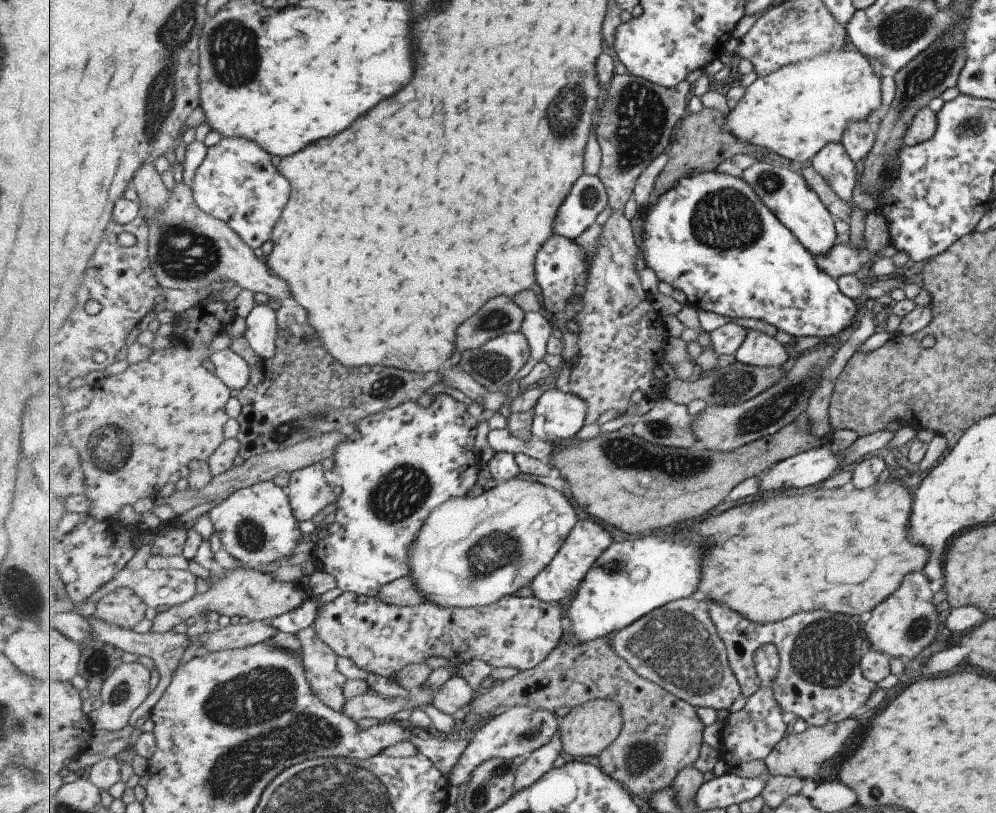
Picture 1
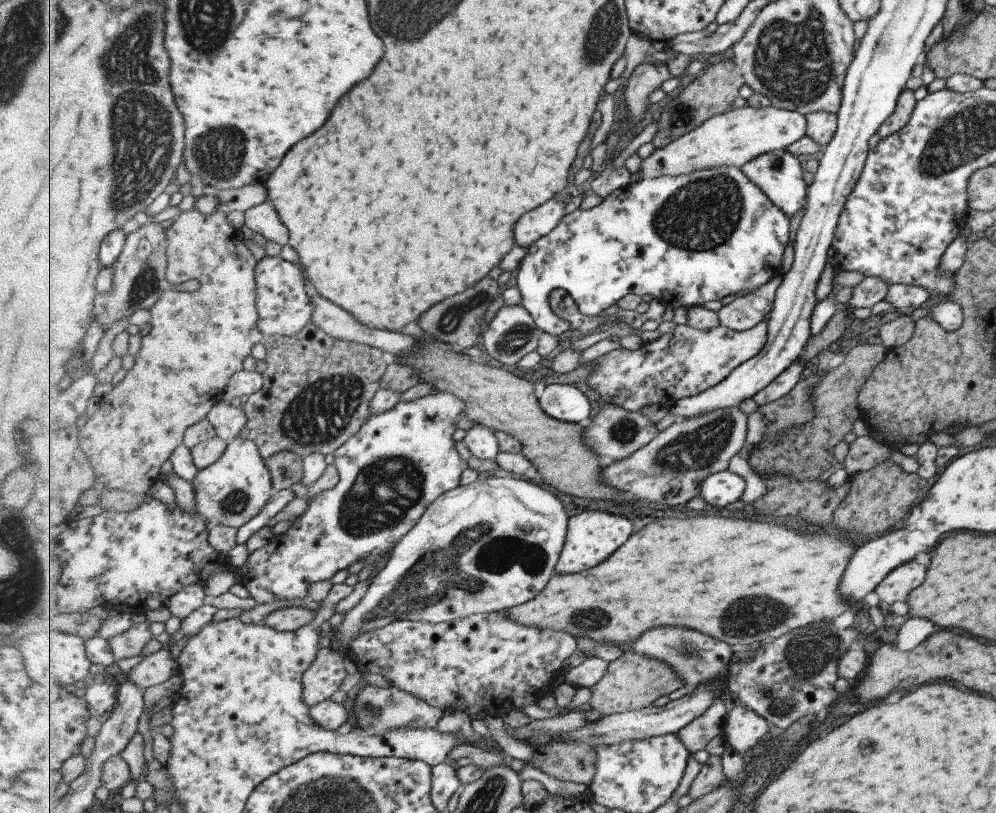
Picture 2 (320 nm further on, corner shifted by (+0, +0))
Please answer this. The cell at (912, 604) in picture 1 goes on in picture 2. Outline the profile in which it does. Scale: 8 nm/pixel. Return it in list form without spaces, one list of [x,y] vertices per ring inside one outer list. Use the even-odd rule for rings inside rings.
[[[910,560],[896,566],[874,588],[879,610],[886,610],[893,602],[905,602],[911,590],[923,582],[923,576],[925,568],[919,564],[919,560]]]

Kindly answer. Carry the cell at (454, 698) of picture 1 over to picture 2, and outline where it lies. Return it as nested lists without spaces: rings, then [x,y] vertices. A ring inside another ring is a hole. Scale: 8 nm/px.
[[[368,682],[357,695],[356,701],[350,705],[350,708],[357,720],[355,726],[365,728],[369,734],[381,735],[403,726],[436,728],[444,714],[441,708],[431,706],[430,703],[424,702],[396,686],[393,688],[379,688],[379,686],[373,686]]]

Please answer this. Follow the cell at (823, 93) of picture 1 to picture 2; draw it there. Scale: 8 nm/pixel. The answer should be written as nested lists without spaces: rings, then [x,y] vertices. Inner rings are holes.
[[[745,104],[743,108],[722,113],[707,120],[705,124],[690,134],[675,140],[667,148],[657,149],[653,156],[642,160],[641,172],[635,180],[660,178],[661,176],[680,176],[714,167],[743,168],[759,158],[761,154],[783,150],[793,142],[807,136],[807,116],[801,112],[769,106],[753,107]]]

